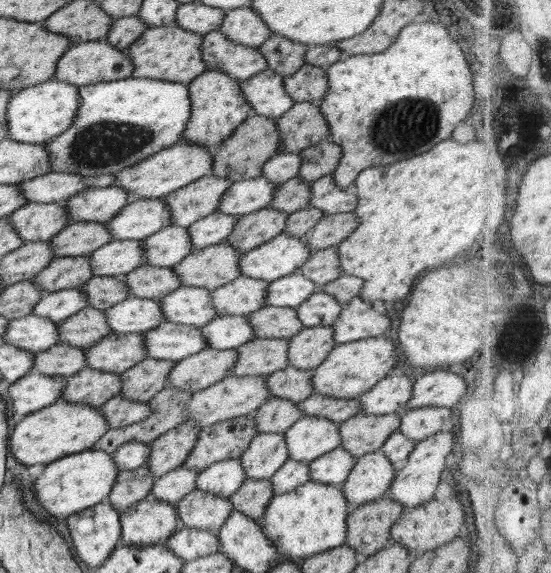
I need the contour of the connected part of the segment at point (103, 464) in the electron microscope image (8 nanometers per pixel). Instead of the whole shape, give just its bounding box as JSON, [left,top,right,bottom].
[31,448,119,519]

